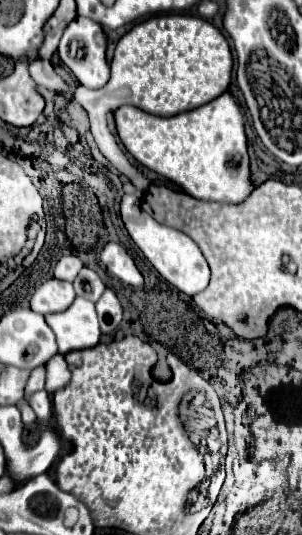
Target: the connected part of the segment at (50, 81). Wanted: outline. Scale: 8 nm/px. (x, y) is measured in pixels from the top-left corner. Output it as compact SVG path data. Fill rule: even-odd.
M37 59L29 65L29 73L33 77L33 81L41 87L47 87L49 91L53 93L63 93L67 91L69 87L65 85L65 81L55 73L53 65L49 61L43 61L43 59Z

